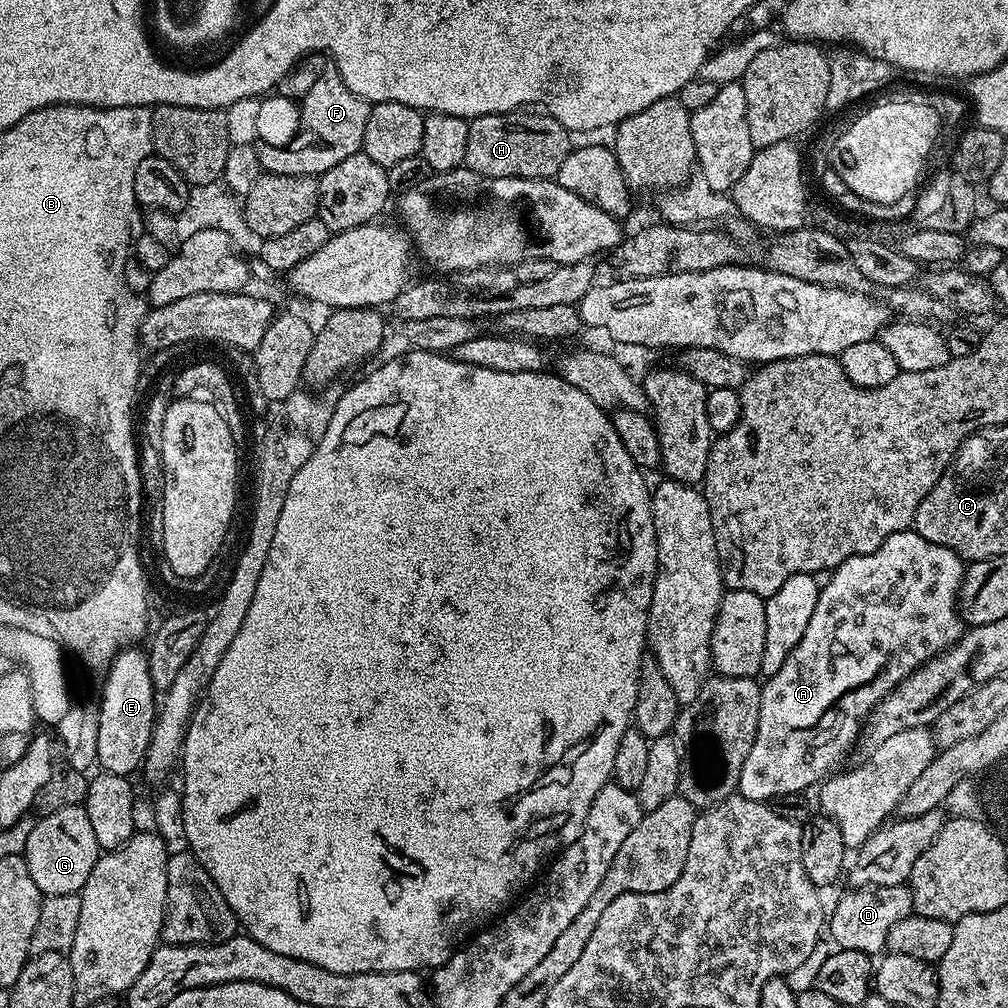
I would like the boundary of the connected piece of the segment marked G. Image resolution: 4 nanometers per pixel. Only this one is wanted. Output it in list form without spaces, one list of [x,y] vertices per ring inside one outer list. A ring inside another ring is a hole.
[[[75,804],[41,815],[39,818],[40,821],[32,824],[22,853],[30,870],[30,878],[34,878],[34,886],[38,886],[38,890],[44,896],[79,894],[86,886],[86,878],[90,878],[90,870],[94,870],[102,855],[86,810],[83,806]]]

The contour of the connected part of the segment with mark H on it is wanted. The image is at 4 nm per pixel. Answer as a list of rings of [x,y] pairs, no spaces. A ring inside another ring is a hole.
[[[499,112],[471,117],[468,120],[470,134],[466,137],[463,167],[488,180],[547,180],[559,177],[562,162],[566,162],[574,147],[568,129],[549,119],[548,132],[535,132],[516,118],[515,115]]]

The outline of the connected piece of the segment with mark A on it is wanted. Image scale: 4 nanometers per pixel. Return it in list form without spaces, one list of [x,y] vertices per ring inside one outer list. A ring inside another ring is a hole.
[[[915,530],[890,534],[890,538],[886,538],[886,542],[882,542],[882,546],[878,546],[878,550],[874,550],[865,556],[852,556],[846,562],[837,566],[834,579],[827,584],[825,589],[820,590],[818,606],[814,606],[814,614],[810,617],[810,623],[802,634],[802,642],[798,642],[798,646],[794,646],[794,650],[790,650],[790,658],[786,658],[786,662],[782,662],[782,670],[778,670],[773,676],[767,677],[763,681],[760,690],[760,705],[758,706],[758,730],[754,738],[754,746],[750,746],[750,754],[746,754],[746,762],[742,766],[739,795],[751,800],[770,802],[778,794],[807,793],[808,788],[813,787],[815,789],[817,785],[832,776],[841,767],[839,764],[843,762],[848,747],[855,740],[857,743],[868,715],[876,709],[876,705],[887,698],[911,672],[921,668],[933,656],[938,656],[941,652],[951,648],[960,639],[962,621],[958,607],[958,597],[960,585],[964,582],[965,571],[965,561],[957,552],[922,538]]]

